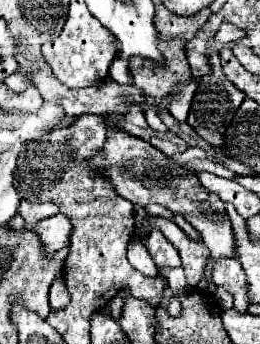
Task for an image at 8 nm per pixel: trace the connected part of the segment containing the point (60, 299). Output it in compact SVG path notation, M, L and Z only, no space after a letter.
M55 280L49 290L49 304L53 308L63 308L67 304L67 288L63 280Z

